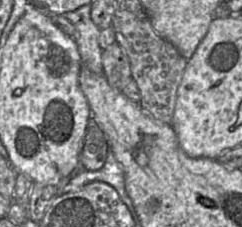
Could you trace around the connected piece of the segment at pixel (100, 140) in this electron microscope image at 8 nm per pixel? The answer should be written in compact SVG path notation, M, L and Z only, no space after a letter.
M91 117L87 124L80 165L89 171L100 170L106 162L108 150L109 143L104 132Z

